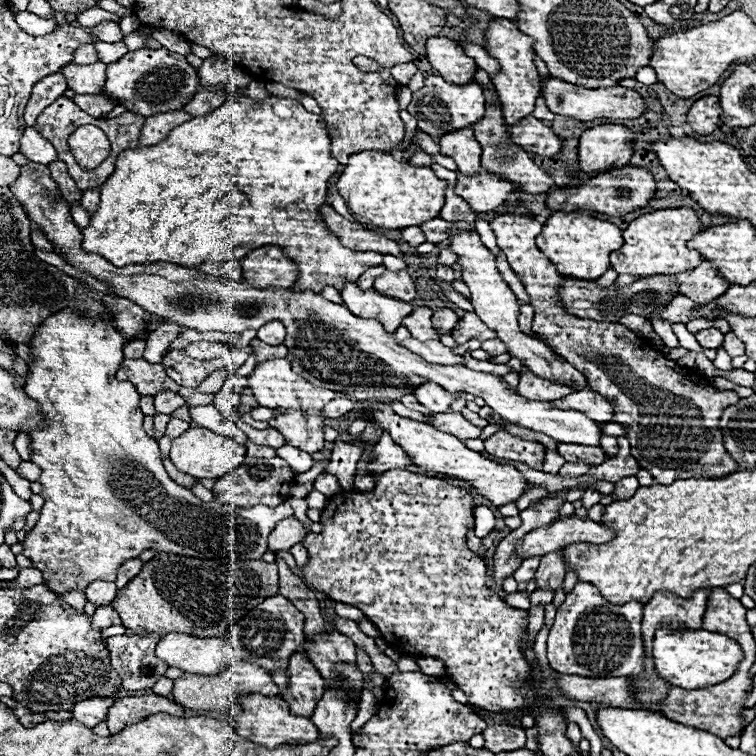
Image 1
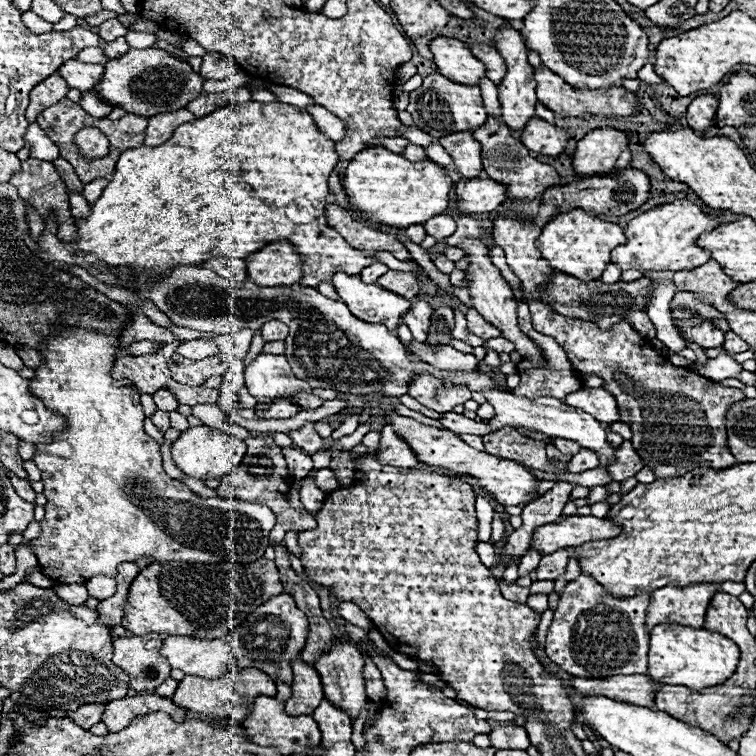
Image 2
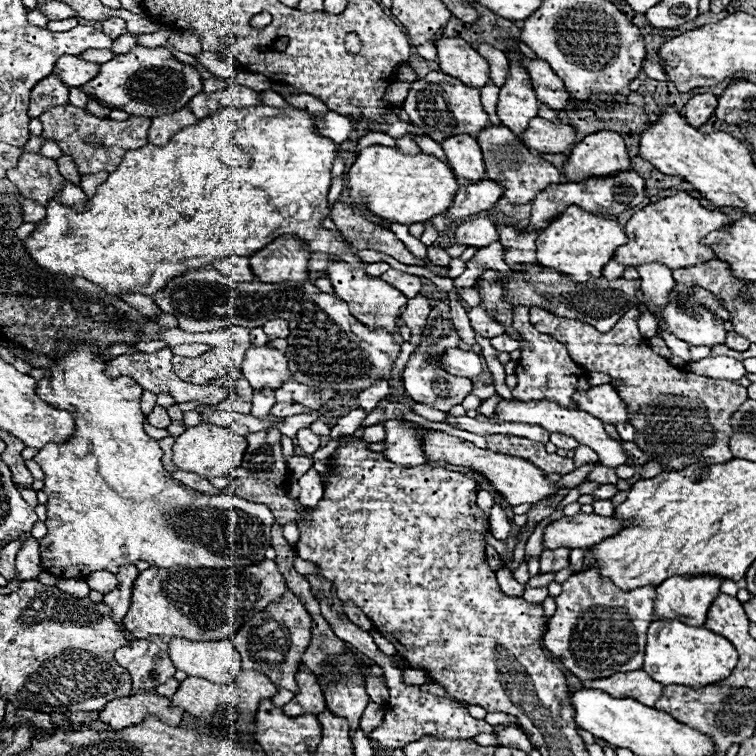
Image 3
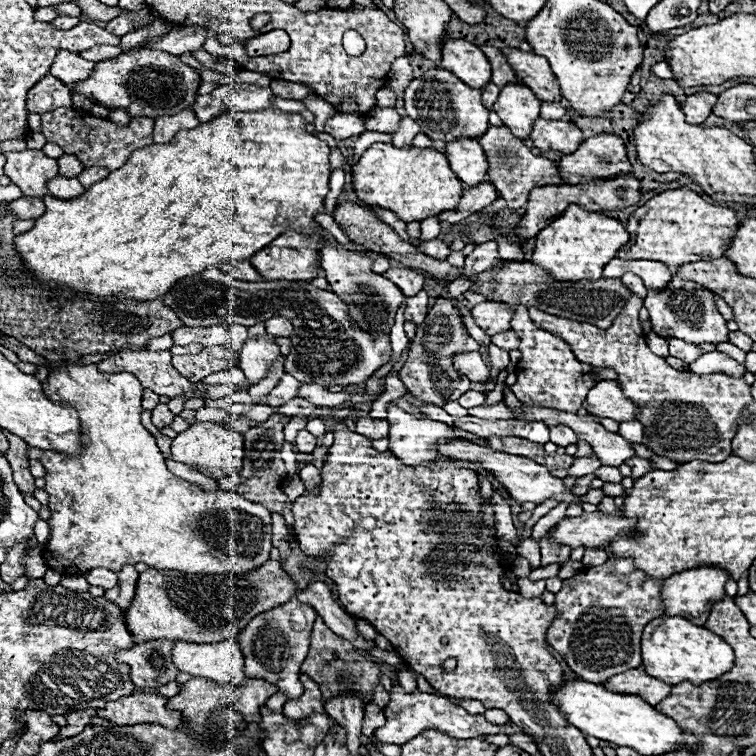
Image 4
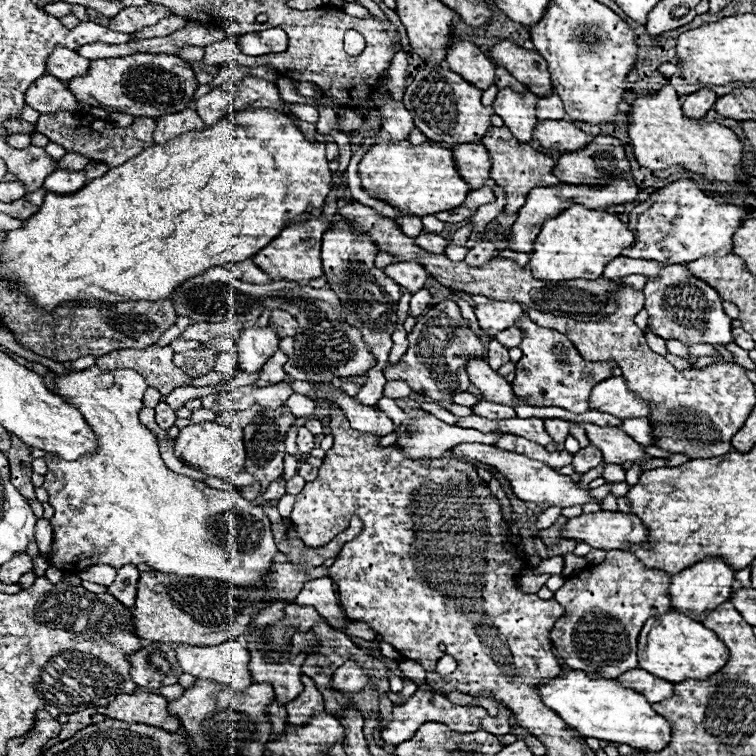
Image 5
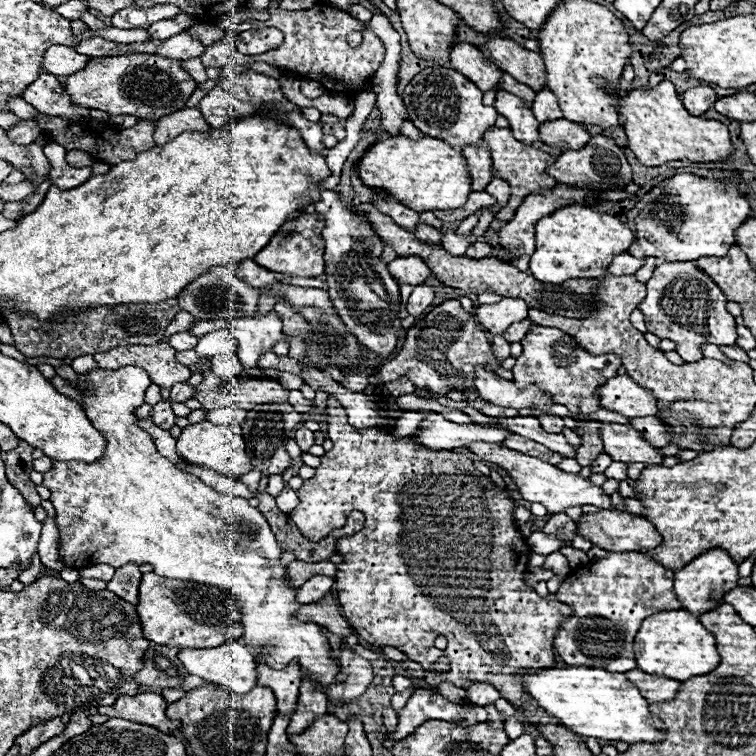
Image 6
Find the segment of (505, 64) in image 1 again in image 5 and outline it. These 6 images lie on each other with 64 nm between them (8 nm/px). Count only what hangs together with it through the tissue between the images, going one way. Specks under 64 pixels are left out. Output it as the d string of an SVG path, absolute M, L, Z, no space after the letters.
M502 88L496 94L496 100L492 104L498 116L506 122L510 132L524 144L532 142L532 130L538 122L534 110L536 110L536 96L532 92L528 94L516 94L514 90Z

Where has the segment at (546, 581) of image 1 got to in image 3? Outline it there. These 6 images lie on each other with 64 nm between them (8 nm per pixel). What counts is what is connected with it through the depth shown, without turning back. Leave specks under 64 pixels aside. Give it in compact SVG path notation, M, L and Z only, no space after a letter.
M556 548L556 550L542 550L542 556L540 556L540 572L558 572L562 568L568 566L568 556L570 556L570 550L568 548Z

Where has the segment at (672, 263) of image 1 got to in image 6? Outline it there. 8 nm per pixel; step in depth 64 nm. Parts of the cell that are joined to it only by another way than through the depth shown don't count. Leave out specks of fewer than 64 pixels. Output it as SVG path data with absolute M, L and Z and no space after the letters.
M680 172L662 180L628 210L626 224L634 232L634 242L628 252L636 258L656 256L662 262L690 262L702 256L720 256L734 244L734 232L748 220L748 214L750 202L732 182Z

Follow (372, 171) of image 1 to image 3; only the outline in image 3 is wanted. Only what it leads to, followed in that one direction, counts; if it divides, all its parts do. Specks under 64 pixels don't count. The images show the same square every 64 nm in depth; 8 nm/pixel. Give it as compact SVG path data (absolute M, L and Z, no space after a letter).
M368 146L360 152L348 172L348 186L352 204L368 208L372 214L398 224L414 224L432 220L436 214L444 214L454 202L458 180L446 162L432 154L402 154L390 146Z

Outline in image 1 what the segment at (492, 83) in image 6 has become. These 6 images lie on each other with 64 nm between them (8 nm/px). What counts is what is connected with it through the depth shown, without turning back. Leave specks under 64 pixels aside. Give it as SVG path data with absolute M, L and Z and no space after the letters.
M428 38L426 56L438 74L452 84L470 84L478 66L464 54L464 48L450 38Z

